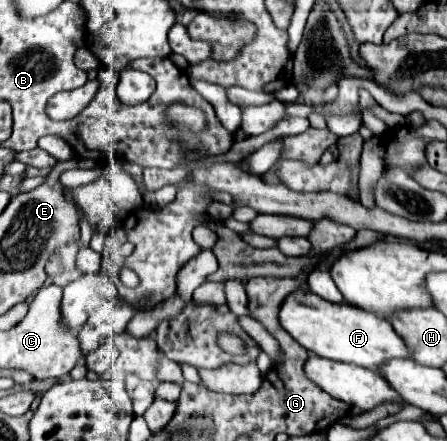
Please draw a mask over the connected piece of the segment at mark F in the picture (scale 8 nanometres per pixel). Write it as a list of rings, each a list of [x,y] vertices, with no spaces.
[[[297,290],[285,298],[279,312],[279,324],[303,348],[329,360],[355,364],[369,370],[381,370],[381,366],[393,358],[411,358],[405,340],[397,336],[397,332],[385,318],[373,312],[365,312],[357,306],[349,306],[345,302],[327,302],[317,294],[307,294],[303,290]]]

